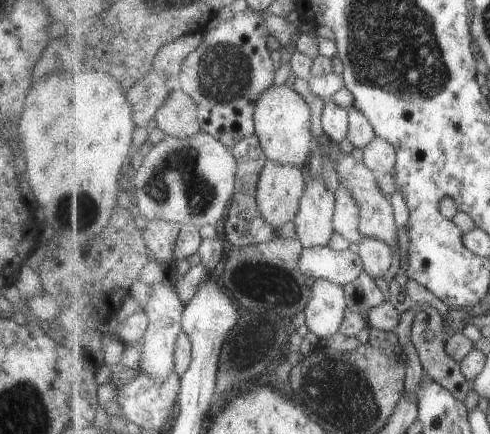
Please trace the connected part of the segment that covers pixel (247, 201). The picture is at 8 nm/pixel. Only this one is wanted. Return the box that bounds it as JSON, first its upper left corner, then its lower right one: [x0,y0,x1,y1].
[225,134,278,248]

